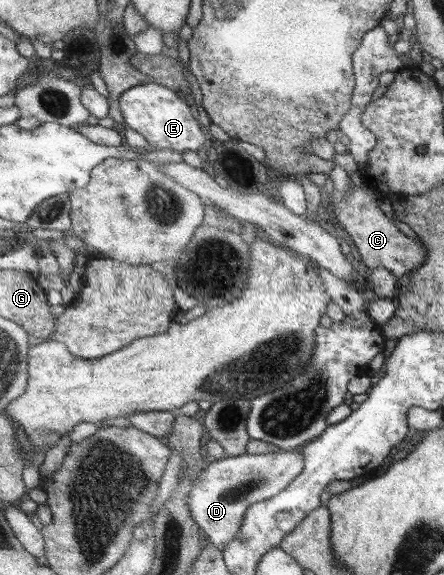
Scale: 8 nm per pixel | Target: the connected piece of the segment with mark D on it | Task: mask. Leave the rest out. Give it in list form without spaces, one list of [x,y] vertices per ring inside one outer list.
[[[302,446],[278,450],[276,453],[224,456],[210,460],[208,467],[195,477],[186,502],[195,524],[220,550],[237,535],[245,509],[253,503],[267,500],[282,492],[303,469]]]

